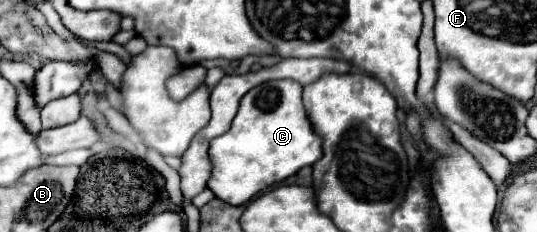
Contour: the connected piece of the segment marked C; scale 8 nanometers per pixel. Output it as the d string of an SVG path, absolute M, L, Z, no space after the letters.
M293 79L269 81L269 89L255 87L243 95L231 129L209 147L213 163L207 189L231 205L251 201L259 191L295 175L301 167L321 159L321 139L311 131L311 123L301 103L303 87Z

